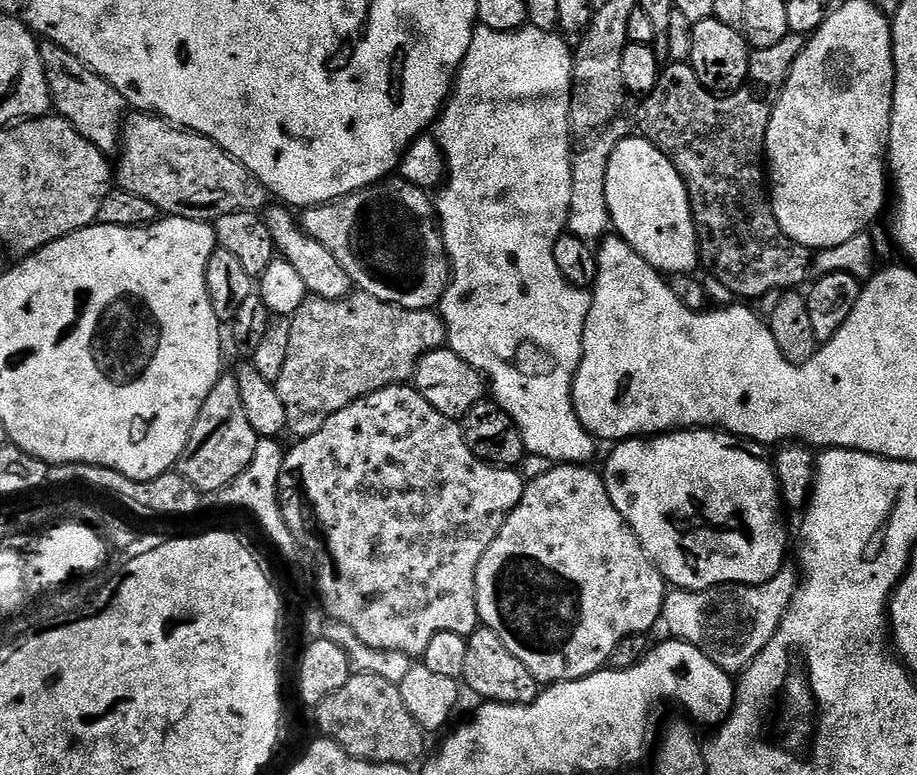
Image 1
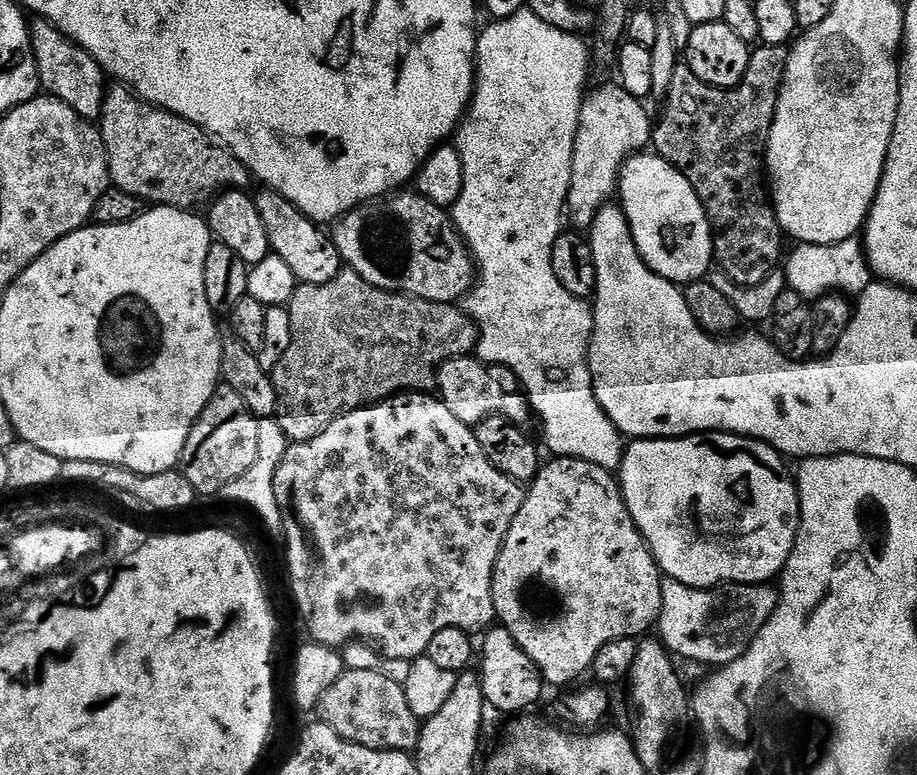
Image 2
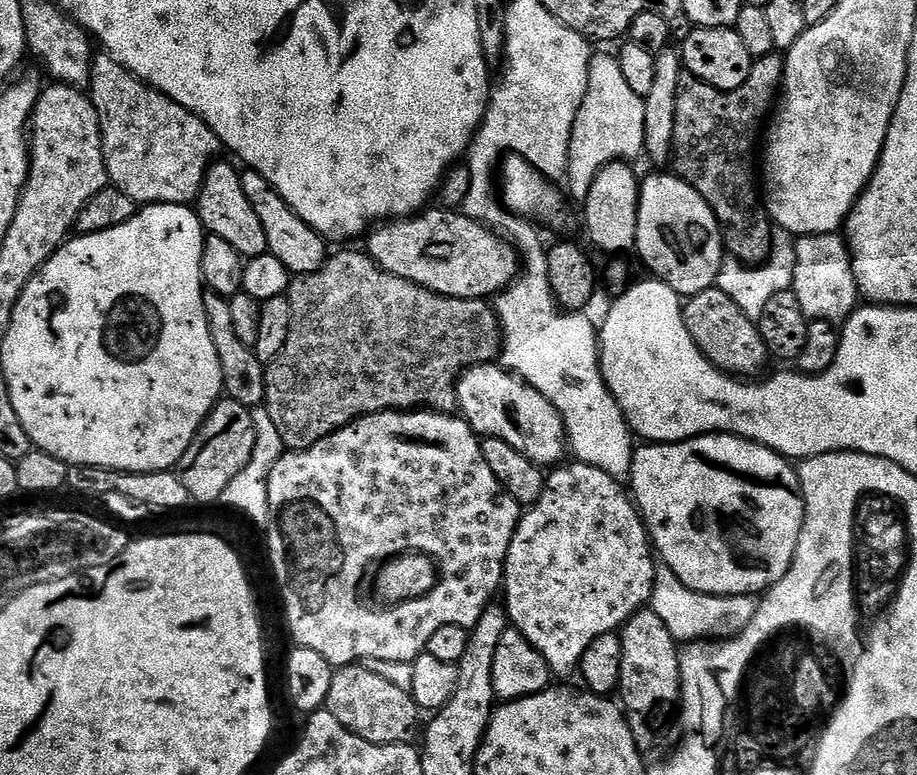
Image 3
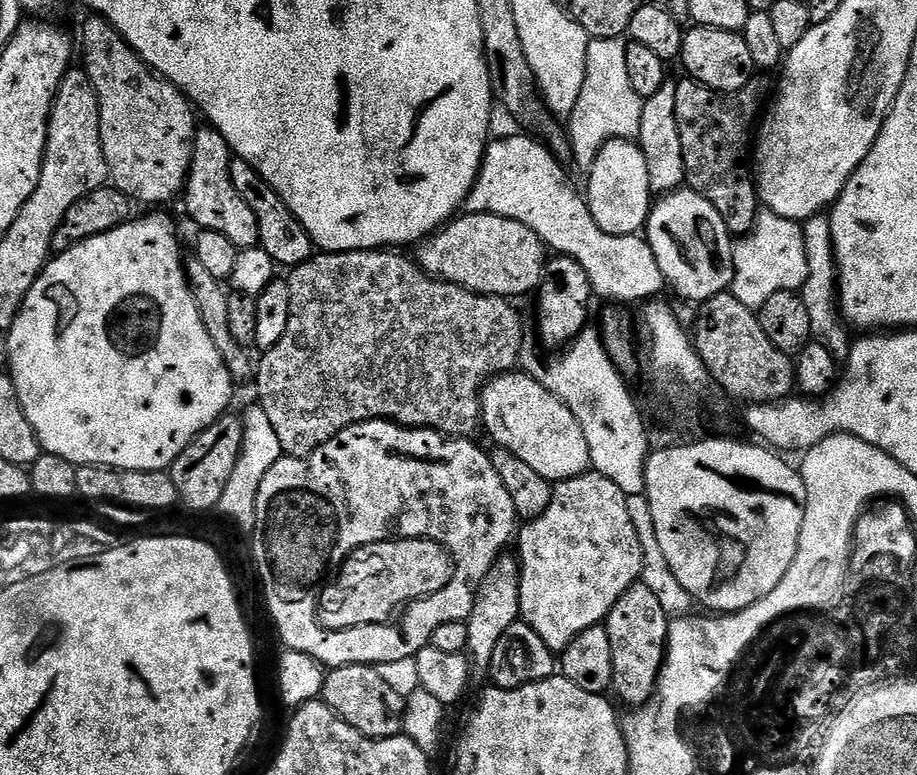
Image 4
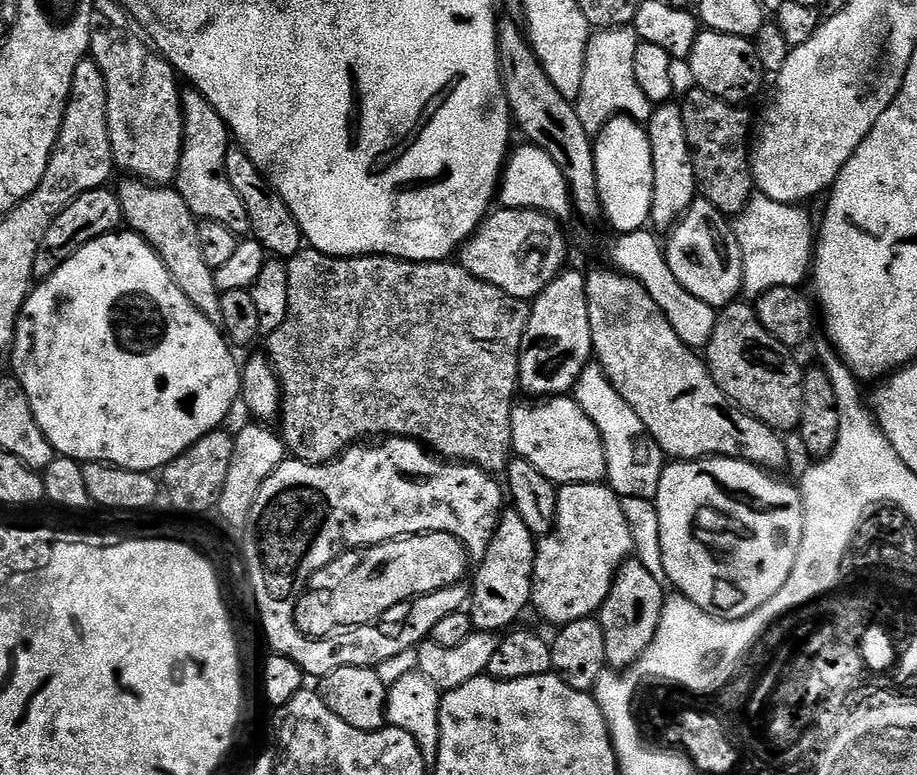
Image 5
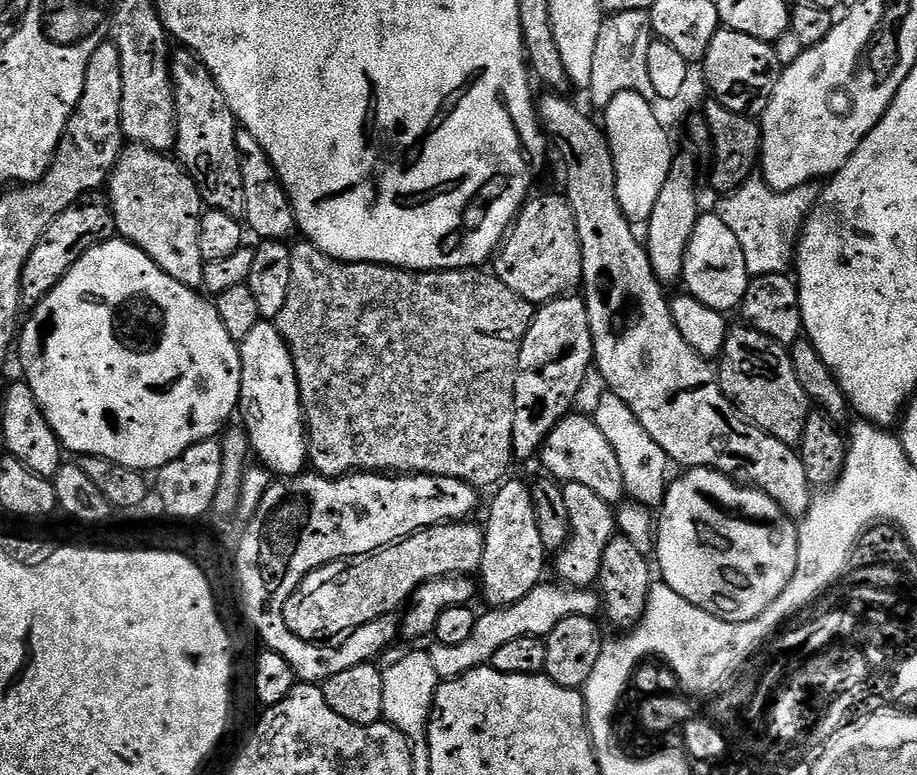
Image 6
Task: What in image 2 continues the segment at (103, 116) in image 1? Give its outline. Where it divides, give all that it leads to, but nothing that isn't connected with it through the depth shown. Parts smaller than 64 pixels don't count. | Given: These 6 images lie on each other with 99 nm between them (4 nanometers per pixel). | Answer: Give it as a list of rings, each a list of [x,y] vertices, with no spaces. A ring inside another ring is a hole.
[[[33,19],[30,24],[30,35],[41,89],[47,95],[66,102],[66,106],[70,106],[70,110],[77,112],[84,120],[99,121],[106,95],[104,67],[81,44],[62,34],[62,30],[54,27],[49,20]]]

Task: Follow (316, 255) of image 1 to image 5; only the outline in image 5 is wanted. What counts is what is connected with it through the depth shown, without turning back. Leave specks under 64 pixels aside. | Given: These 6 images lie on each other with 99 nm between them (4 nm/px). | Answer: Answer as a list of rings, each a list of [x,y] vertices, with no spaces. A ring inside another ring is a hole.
[[[229,147],[224,172],[228,176],[230,186],[234,186],[238,198],[242,198],[242,202],[246,206],[251,235],[264,247],[265,253],[276,258],[291,258],[298,255],[302,247],[302,233],[294,214],[290,214],[290,210],[282,202],[282,198],[268,185],[268,181],[256,169],[254,162],[250,162],[250,158],[244,153],[243,148]]]

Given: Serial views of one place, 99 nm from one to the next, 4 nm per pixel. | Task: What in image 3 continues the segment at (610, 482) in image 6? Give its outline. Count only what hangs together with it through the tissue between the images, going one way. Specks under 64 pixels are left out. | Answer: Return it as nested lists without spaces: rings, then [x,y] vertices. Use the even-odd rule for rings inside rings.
[[[499,363],[475,364],[467,368],[456,382],[456,402],[459,415],[477,436],[502,438],[502,442],[510,442],[518,454],[526,454],[530,462],[541,466],[556,466],[565,459],[568,432],[560,411],[537,388]]]

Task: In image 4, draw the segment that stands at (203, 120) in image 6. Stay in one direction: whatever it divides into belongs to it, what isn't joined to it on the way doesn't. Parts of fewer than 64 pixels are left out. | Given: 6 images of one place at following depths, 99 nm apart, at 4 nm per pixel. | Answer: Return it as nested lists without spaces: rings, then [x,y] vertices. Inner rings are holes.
[[[211,126],[197,127],[196,137],[192,143],[192,161],[188,171],[188,181],[184,183],[182,201],[188,216],[197,225],[197,229],[214,234],[222,234],[228,241],[234,242],[238,250],[255,248],[260,243],[258,234],[258,218],[254,218],[254,210],[242,202],[242,194],[234,190],[234,182],[230,178],[230,165],[234,157],[226,138],[218,134]]]

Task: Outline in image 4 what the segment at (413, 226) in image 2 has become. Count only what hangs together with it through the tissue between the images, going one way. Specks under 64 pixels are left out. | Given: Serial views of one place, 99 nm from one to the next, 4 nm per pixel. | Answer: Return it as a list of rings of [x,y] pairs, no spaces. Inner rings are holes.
[[[470,213],[460,214],[448,221],[443,228],[432,233],[431,236],[420,241],[415,249],[414,259],[423,272],[433,276],[436,280],[445,280],[448,284],[457,284],[471,292],[477,292],[483,296],[503,296],[505,298],[513,298],[512,296],[524,296],[527,292],[535,293],[539,289],[540,281],[544,279],[544,266],[546,263],[546,247],[540,240],[538,234],[534,230],[530,230],[528,226],[524,226],[520,222],[512,221],[510,218],[498,217],[492,213]]]

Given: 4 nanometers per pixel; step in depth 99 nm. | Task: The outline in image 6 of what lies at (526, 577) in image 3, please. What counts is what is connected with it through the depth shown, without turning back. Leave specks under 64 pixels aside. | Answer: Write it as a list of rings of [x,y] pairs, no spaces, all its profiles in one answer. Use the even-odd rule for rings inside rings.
[[[564,484],[564,510],[568,513],[568,542],[560,549],[556,560],[556,572],[563,583],[573,588],[592,588],[600,579],[602,556],[606,546],[610,546],[613,536],[617,535],[616,512],[594,490],[577,484]]]

